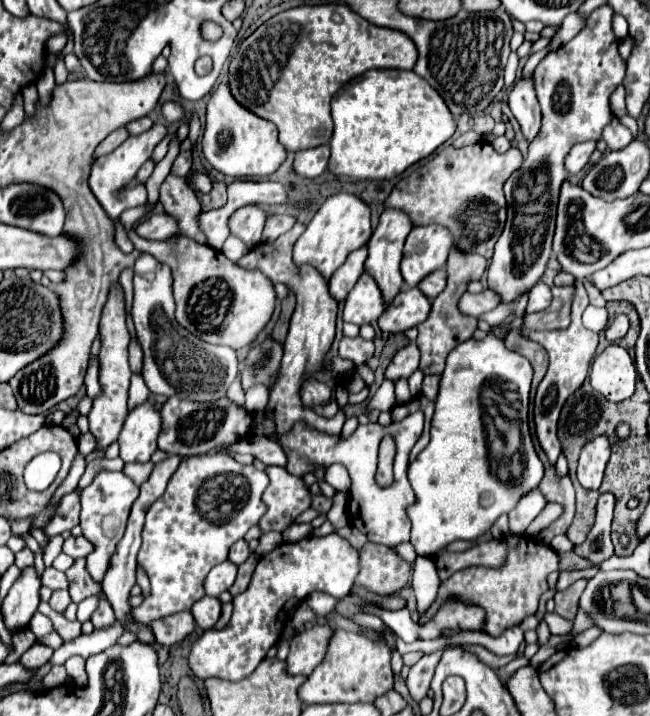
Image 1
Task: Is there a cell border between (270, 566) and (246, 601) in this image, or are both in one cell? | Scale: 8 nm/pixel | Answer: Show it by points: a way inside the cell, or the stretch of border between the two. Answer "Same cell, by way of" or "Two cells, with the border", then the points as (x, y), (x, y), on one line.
Same cell, by way of (257, 584)

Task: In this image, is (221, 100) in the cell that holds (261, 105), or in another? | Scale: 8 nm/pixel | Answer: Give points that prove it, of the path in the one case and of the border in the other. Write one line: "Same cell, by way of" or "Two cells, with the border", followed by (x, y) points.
Two cells, with the border (226, 81), (233, 98), (243, 108), (247, 108), (247, 110), (256, 114), (259, 118), (270, 120), (275, 124), (278, 130), (279, 142), (289, 154)

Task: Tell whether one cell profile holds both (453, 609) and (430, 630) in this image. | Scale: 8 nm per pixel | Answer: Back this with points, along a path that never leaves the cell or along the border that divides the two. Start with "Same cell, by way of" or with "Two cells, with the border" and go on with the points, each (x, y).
Same cell, by way of (444, 619)

